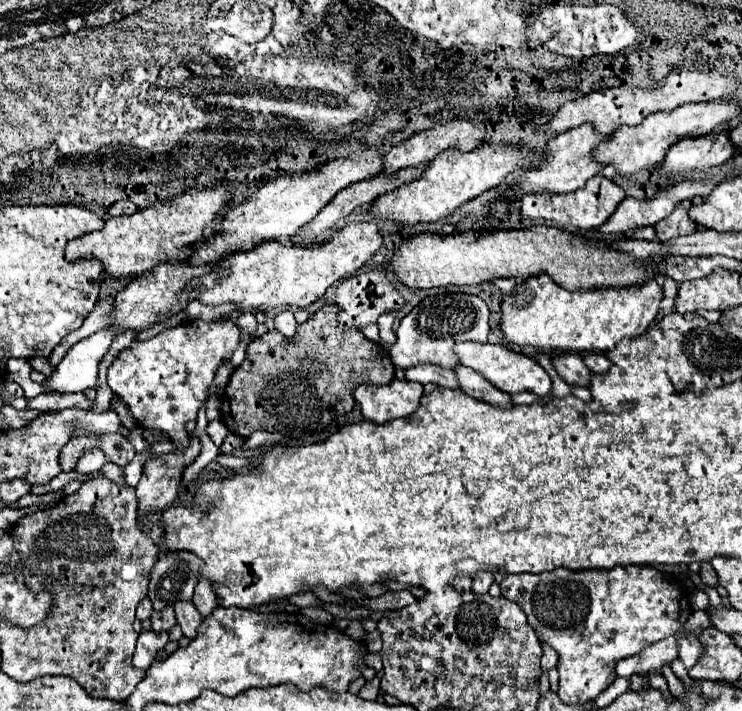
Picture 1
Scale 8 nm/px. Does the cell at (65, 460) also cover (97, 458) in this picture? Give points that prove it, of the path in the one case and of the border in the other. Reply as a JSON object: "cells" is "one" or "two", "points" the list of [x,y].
{"cells":"two","points":[[75,471],[75,465],[77,465],[78,460],[80,460],[80,458],[86,452],[89,452],[90,450],[93,450],[94,448],[98,447]]}

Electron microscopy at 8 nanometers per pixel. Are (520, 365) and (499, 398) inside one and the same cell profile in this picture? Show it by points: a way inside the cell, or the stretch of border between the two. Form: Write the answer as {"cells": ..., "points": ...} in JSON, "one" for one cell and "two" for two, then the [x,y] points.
{"cells":"two","points":[[459,363],[462,366],[475,370],[478,374],[484,376],[486,380],[489,380],[498,390],[507,392],[510,395]]}

